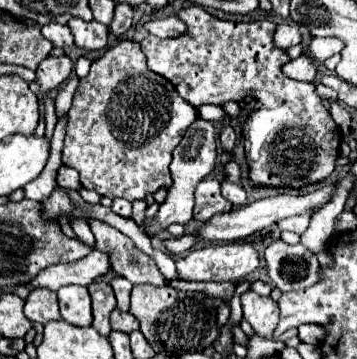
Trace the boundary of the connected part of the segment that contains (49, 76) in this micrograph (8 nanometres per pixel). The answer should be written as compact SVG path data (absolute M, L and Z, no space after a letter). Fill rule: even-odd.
M59 56L59 58L45 58L39 68L37 68L37 80L31 84L31 90L35 94L45 94L49 90L55 90L57 86L61 86L73 70L73 62L67 56Z

